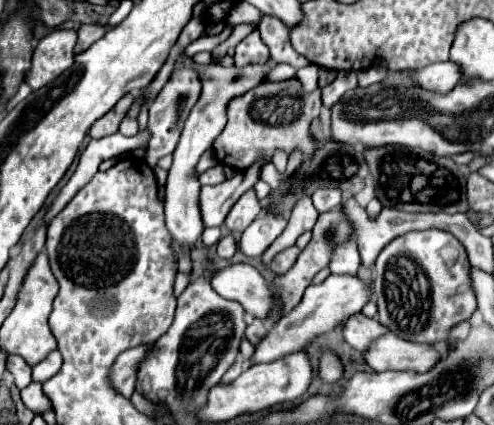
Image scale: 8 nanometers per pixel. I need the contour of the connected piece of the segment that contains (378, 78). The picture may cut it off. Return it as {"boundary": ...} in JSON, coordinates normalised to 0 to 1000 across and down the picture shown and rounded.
{"boundary":[[[743,160],[735,169],[727,169],[727,202],[731,207],[743,207],[747,198],[763,198],[763,193],[775,193],[775,184],[787,179],[787,165],[767,165],[767,160]]]}

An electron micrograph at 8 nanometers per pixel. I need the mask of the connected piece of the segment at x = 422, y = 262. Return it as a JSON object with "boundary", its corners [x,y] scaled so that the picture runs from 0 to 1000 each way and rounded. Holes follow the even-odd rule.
{"boundary":[[[864,536],[864,541],[828,546],[828,551],[800,560],[796,569],[787,569],[787,579],[779,579],[771,588],[771,598],[763,602],[763,616],[759,616],[755,687],[763,696],[767,758],[775,767],[783,767],[808,795],[820,795],[832,805],[848,805],[848,809],[905,805],[909,776],[917,767],[925,767],[929,758],[949,753],[957,744],[957,734],[966,729],[966,701],[962,701],[962,682],[953,668],[949,640],[953,640],[953,621],[945,612],[945,593],[941,593],[937,574],[917,551],[909,551],[901,541]],[[808,607],[828,607],[828,616],[816,626],[836,631],[836,649],[828,649],[828,640],[820,631],[816,631],[816,640],[824,649],[804,649],[804,645],[812,645],[812,612]],[[844,626],[852,631],[856,649],[844,649]]]}

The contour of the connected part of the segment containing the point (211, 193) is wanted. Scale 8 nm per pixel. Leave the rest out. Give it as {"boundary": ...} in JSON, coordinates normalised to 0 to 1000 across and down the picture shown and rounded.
{"boundary":[[[532,372],[520,376],[512,391],[504,391],[496,405],[484,400],[472,419],[435,433],[435,438],[411,438],[407,442],[407,508],[415,532],[447,532],[472,480],[500,452],[504,442],[516,438],[528,409],[528,391],[540,386]]]}

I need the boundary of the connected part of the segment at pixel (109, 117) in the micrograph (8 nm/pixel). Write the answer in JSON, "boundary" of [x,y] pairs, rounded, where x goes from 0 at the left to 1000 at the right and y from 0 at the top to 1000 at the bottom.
{"boundary":[[[257,221],[253,231],[245,231],[245,235],[237,240],[237,249],[229,249],[229,259],[221,259],[221,268],[213,268],[209,278],[200,278],[200,282],[184,296],[180,320],[184,320],[184,325],[213,325],[213,320],[233,315],[237,301],[241,301],[241,292],[245,292],[245,282],[249,282],[253,268],[257,268],[257,259],[265,254],[269,235],[273,235],[269,221]]]}

